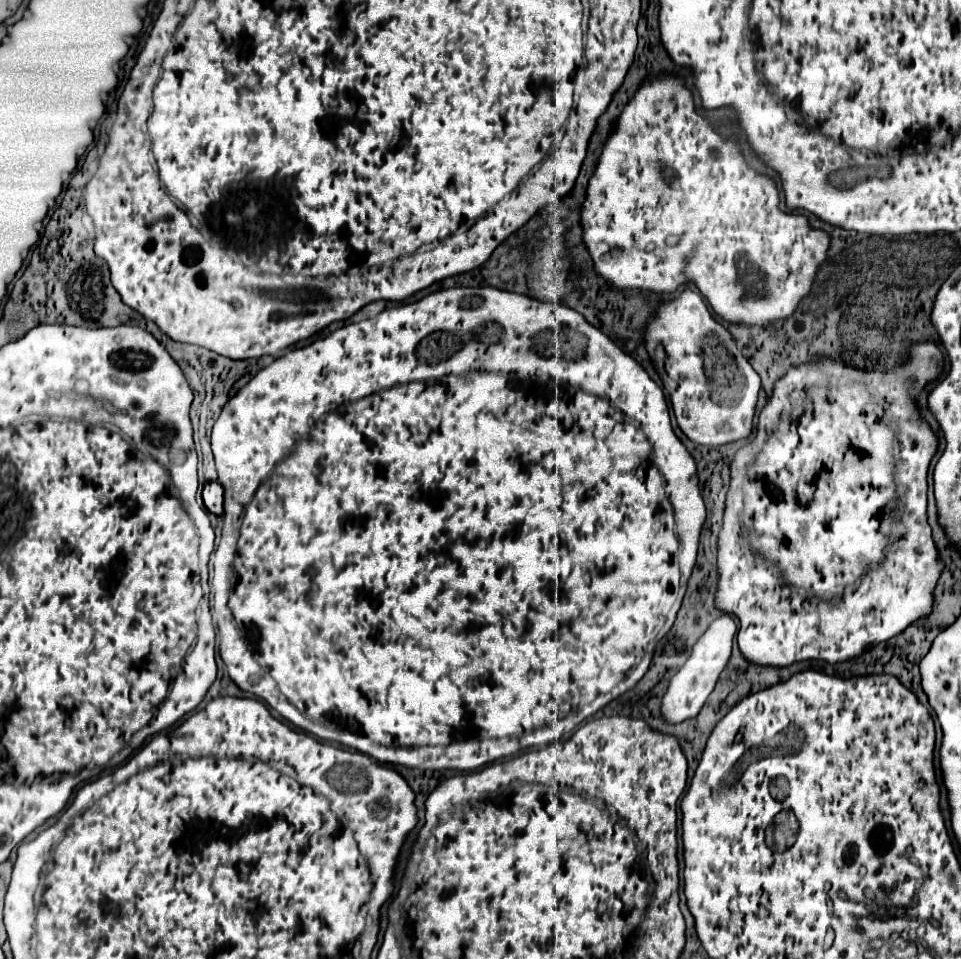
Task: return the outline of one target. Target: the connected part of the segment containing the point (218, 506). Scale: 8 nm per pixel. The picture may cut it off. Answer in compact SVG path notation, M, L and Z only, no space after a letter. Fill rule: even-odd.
M206 481L202 497L204 497L204 505L206 505L208 511L212 511L214 515L222 515L222 495L224 495L224 491L222 491L220 483L216 483L216 481Z

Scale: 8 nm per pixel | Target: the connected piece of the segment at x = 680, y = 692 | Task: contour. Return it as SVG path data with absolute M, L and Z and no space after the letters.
M722 613L718 619L712 621L712 625L708 627L708 631L696 641L690 659L688 659L686 665L670 679L668 691L666 691L664 697L662 697L660 713L662 713L662 719L664 719L666 723L676 725L676 723L682 723L682 721L686 721L686 719L692 719L692 717L696 717L696 715L700 713L706 697L712 693L712 689L714 689L714 685L716 685L716 679L718 679L720 671L726 667L726 663L728 663L728 659L730 659L734 635L736 635L736 623L734 623L732 615Z

